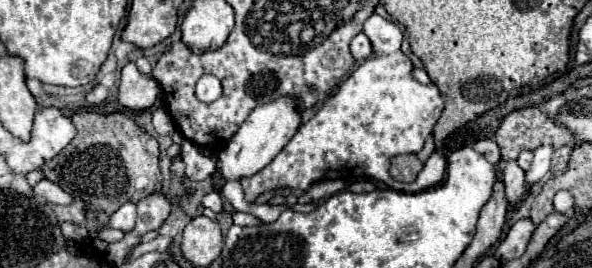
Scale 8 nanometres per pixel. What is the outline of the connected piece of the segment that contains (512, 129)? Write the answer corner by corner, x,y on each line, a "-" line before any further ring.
542,107
512,111
496,131
496,143
504,161
508,161
510,155
520,153
522,149
533,151
542,145
552,145
558,149
570,141
570,131
564,127
556,127
544,115

